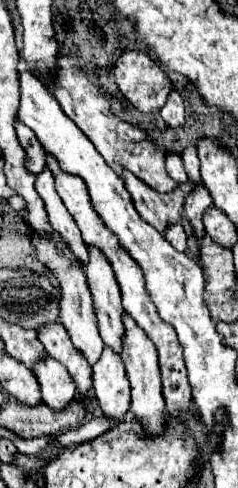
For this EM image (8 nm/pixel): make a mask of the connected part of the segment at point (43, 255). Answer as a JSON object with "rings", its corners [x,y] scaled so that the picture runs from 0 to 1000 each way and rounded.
{"rings":[[[126,471],[126,496],[134,496],[134,508],[151,516],[151,529],[235,566],[235,574],[252,582],[244,586],[252,590],[252,660],[286,676],[303,705],[328,709],[328,717],[361,730],[370,746],[412,742],[429,713],[437,713],[437,701],[412,684],[403,643],[387,631],[387,611],[378,611],[353,553],[336,545],[311,545],[311,537],[294,537],[294,529],[277,520],[261,520],[261,512],[244,512],[244,504],[227,504],[227,488],[193,488],[193,484],[160,480],[151,471]]]}

